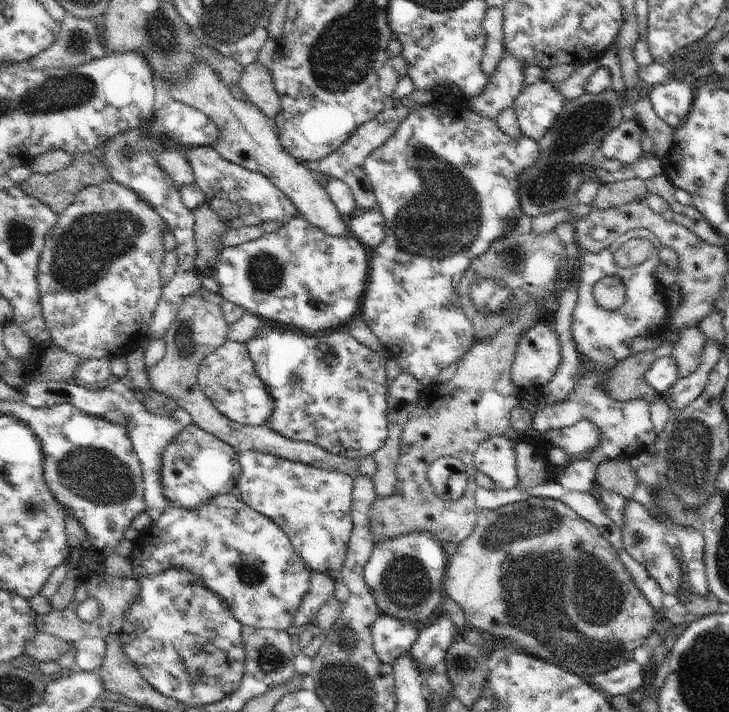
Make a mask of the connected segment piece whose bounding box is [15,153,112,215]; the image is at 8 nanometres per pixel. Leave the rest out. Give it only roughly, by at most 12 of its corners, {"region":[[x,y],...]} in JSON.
{"region":[[91,153],[15,185],[58,215],[80,190],[112,179]]}

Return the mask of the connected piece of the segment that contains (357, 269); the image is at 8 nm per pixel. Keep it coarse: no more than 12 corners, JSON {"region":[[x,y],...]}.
{"region":[[292,217],[225,248],[226,301],[316,334],[359,318],[365,245]]}

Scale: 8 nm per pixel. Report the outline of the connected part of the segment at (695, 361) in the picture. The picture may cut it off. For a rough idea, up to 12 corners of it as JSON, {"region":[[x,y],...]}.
{"region":[[698,327],[682,329],[668,354],[678,362],[678,380],[702,364],[706,339]]}

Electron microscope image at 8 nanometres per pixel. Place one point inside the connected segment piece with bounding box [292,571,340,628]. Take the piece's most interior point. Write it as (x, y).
(322, 587)

